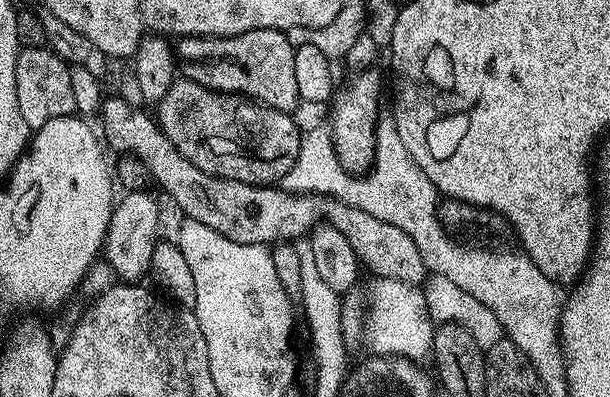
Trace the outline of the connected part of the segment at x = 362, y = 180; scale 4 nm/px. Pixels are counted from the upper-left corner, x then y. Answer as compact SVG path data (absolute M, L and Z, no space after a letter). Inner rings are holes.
M328 127L306 131L301 137L299 154L283 181L284 191L336 198L340 203L363 210L383 222L391 222L391 226L399 226L399 230L415 242L432 275L455 282L455 286L467 290L471 298L479 298L479 302L499 318L502 333L530 360L540 377L550 375L551 369L560 369L563 353L559 325L563 296L557 293L560 292L558 285L551 283L543 270L520 251L489 253L481 246L468 248L460 244L465 242L454 238L441 222L439 193L431 178L427 178L407 154L401 139L396 134L388 135L378 135L372 168L364 174L350 174L339 162ZM549 364L553 368L549 368Z

